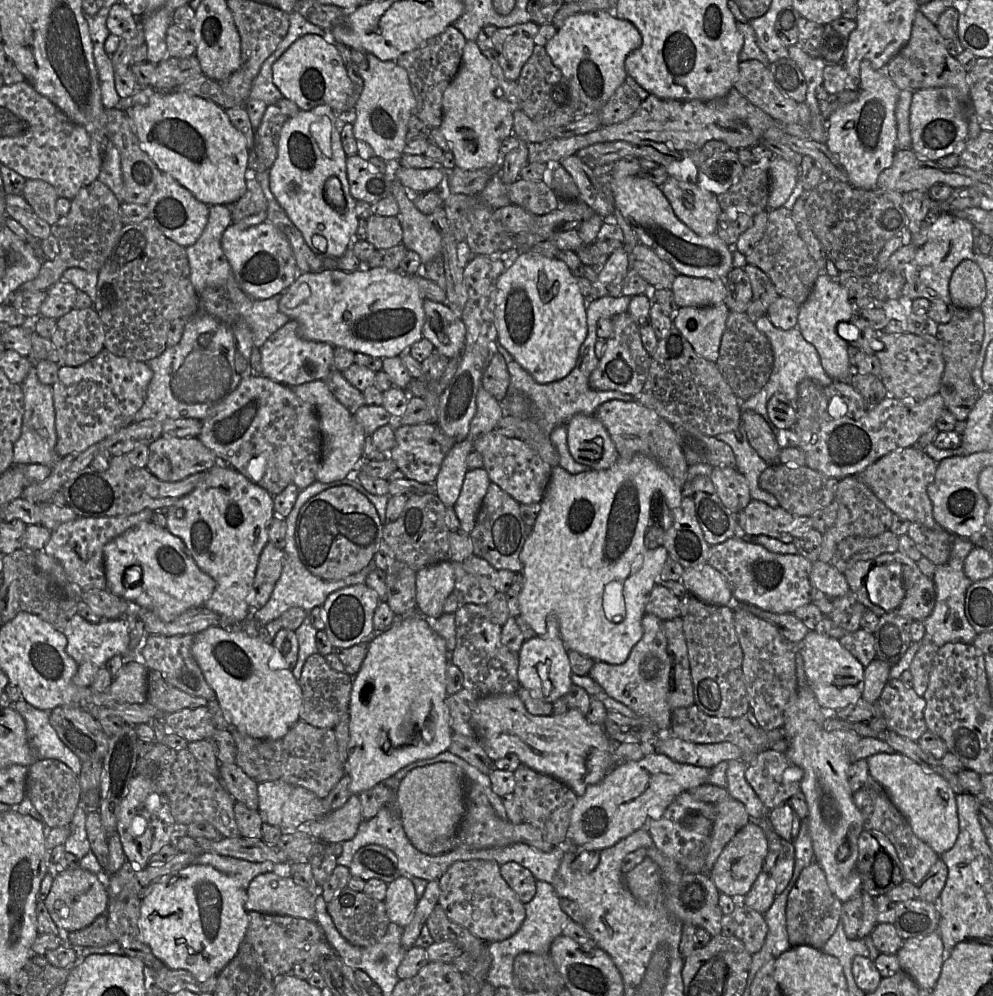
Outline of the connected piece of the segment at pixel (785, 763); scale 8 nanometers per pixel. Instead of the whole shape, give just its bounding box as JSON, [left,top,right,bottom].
[745,749,801,810]

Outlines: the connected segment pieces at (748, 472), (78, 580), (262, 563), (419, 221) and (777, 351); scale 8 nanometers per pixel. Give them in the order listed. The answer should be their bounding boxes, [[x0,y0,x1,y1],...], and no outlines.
[[715,418,779,508],[43,509,153,591],[249,542,284,615],[384,162,442,267],[740,314,835,434]]

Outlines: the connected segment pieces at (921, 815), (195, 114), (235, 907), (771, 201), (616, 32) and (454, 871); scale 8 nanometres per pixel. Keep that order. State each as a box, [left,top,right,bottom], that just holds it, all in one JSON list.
[[867,752,959,855],[125,91,248,206],[141,864,247,980],[767,156,800,208],[545,10,642,114],[438,860,526,944]]

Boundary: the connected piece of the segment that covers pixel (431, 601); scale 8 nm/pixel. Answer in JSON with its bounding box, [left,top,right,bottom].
[416,560,454,619]

